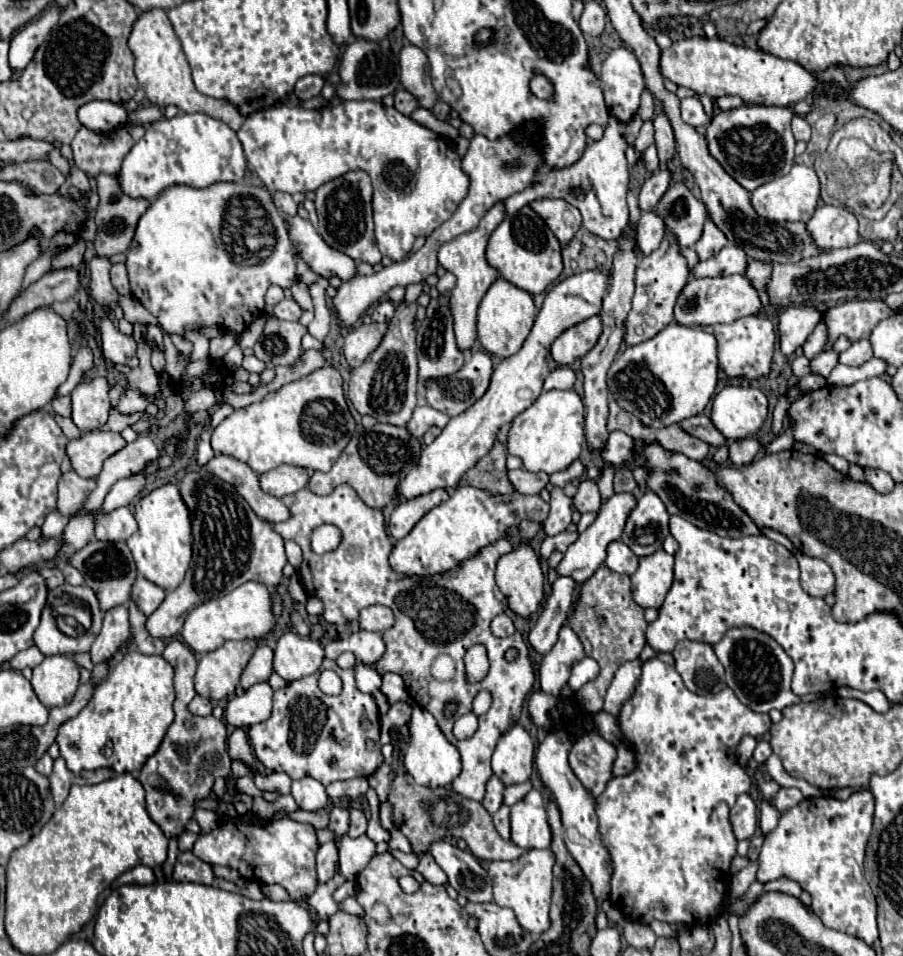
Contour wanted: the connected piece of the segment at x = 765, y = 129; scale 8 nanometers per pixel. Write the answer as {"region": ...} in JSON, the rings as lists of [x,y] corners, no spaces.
{"region":[[[740,106],[732,110],[718,110],[712,118],[706,140],[708,152],[720,162],[720,166],[748,192],[756,190],[764,182],[772,182],[794,166],[794,136],[790,126],[792,120],[790,108],[780,106]]]}

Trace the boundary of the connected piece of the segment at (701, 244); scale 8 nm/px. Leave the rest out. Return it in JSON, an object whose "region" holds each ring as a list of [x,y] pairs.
{"region":[[[706,218],[704,232],[702,232],[700,240],[694,246],[698,256],[700,256],[700,260],[708,260],[708,258],[716,256],[726,244],[728,244],[728,240],[724,238],[724,232],[712,222],[712,218]]]}

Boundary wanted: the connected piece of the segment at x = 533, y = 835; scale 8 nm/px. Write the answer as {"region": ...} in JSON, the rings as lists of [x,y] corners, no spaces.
{"region":[[[530,790],[510,808],[512,842],[520,848],[550,848],[550,826],[544,798],[538,790]]]}

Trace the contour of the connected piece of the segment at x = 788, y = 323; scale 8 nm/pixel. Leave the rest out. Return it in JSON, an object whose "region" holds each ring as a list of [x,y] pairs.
{"region":[[[788,306],[778,318],[780,350],[784,356],[790,356],[808,340],[816,322],[822,322],[822,312],[814,306]]]}

